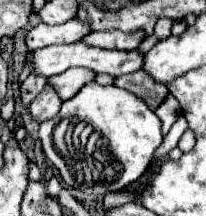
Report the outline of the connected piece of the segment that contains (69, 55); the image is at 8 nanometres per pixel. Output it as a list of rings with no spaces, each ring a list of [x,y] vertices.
[[[76,42],[76,44],[66,44],[66,46],[46,46],[46,48],[38,48],[38,50],[30,50],[30,52],[26,52],[26,62],[32,66],[32,72],[40,74],[40,76],[54,76],[72,66],[90,68],[94,72],[104,72],[110,76],[122,76],[122,74],[130,74],[130,72],[136,72],[142,68],[142,52],[138,52],[138,50],[132,50],[132,52],[102,50],[102,48],[86,46],[84,42]]]

